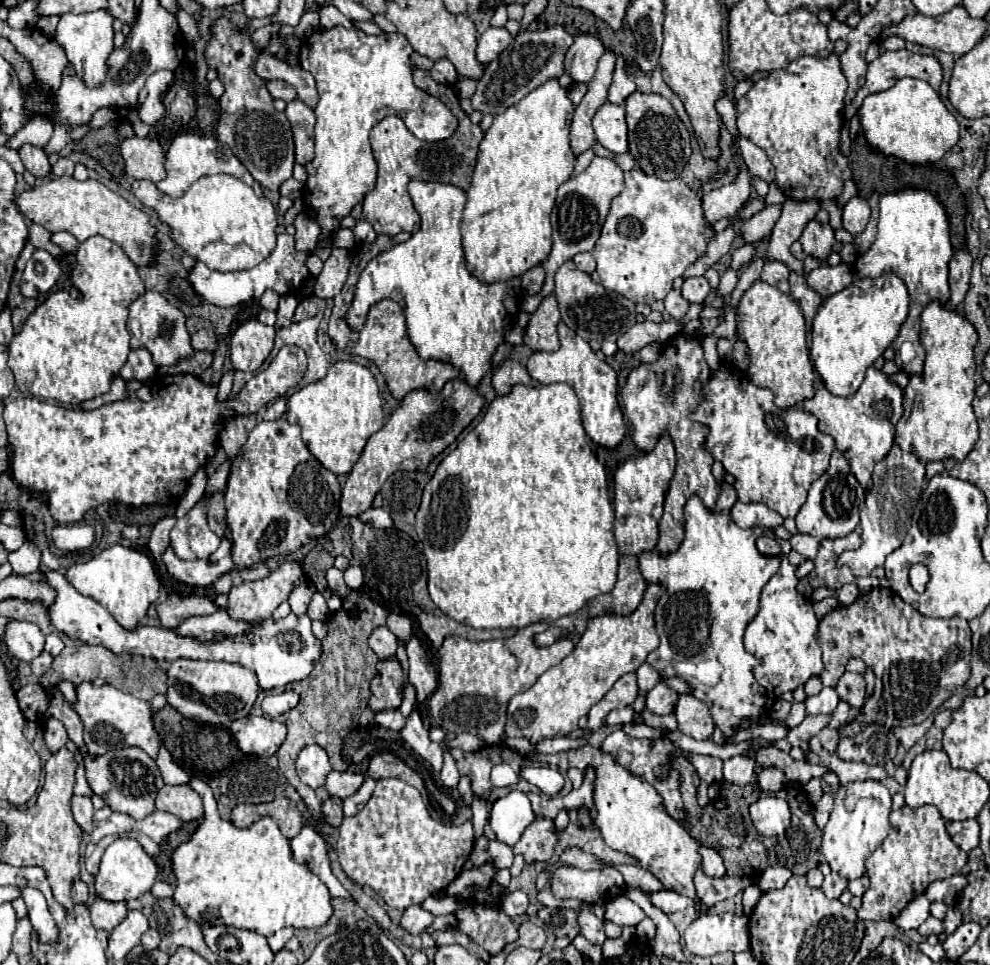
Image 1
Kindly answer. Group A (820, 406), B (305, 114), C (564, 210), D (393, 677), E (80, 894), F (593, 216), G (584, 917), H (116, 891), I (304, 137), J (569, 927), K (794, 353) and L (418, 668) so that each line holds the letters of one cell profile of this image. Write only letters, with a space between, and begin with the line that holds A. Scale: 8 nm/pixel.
A
B I
C F
D
E
G
H
J
K
L

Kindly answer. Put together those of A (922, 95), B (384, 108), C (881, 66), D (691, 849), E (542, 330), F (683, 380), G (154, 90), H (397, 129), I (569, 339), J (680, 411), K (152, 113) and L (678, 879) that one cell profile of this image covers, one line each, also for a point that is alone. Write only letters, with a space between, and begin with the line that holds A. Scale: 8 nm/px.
A
B
C
D L
E
F J
G K
H
I

